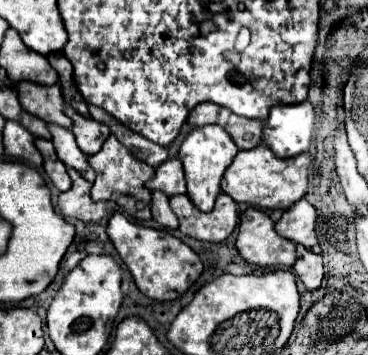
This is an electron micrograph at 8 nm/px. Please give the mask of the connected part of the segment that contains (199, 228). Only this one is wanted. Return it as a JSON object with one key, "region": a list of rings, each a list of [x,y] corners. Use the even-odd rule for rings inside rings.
{"region":[[[228,194],[216,198],[212,212],[198,210],[188,196],[172,196],[170,206],[180,220],[180,232],[202,242],[222,242],[238,224],[238,204]]]}

